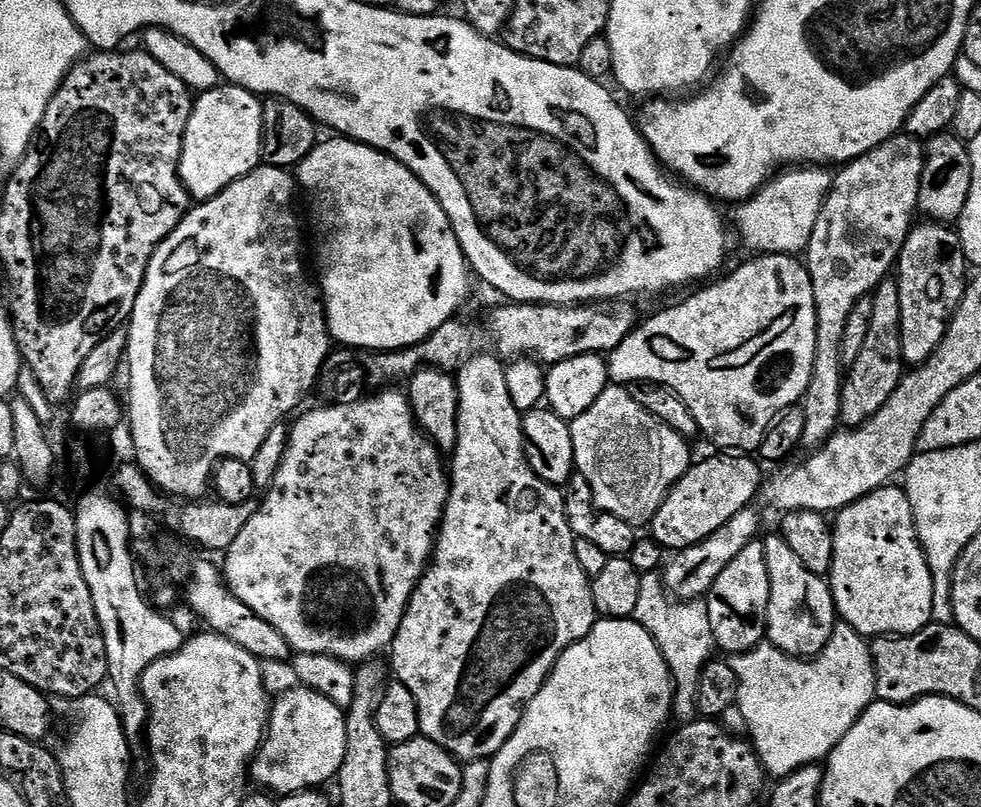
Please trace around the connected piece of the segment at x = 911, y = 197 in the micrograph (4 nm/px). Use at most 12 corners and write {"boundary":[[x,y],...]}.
{"boundary":[[925,145],[835,173],[806,267],[816,353],[805,449],[841,427],[842,333],[897,267]]}

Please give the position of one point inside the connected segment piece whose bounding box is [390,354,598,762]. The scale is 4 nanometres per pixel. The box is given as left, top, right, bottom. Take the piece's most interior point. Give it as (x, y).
(503, 597)

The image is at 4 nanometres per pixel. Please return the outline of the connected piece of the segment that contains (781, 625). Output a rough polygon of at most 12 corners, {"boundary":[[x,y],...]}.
{"boundary":[[764,540],[767,643],[817,656],[838,623],[829,581]]}

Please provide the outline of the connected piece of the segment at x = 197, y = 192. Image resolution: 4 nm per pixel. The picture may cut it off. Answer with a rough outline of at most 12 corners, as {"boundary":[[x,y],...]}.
{"boundary":[[195,97],[180,155],[193,201],[261,167],[261,97]]}

